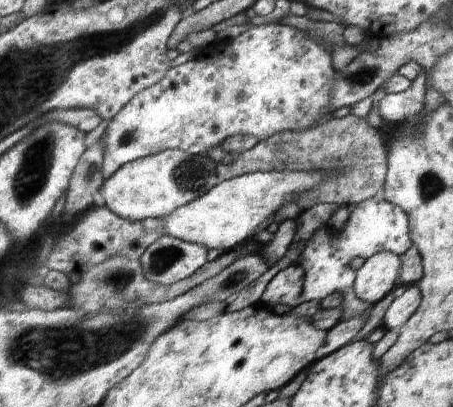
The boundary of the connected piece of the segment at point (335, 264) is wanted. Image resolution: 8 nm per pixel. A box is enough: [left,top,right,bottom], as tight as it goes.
[270,196,412,318]

